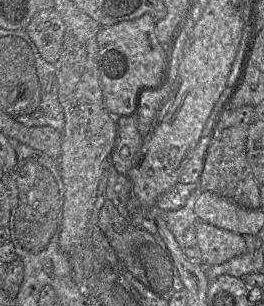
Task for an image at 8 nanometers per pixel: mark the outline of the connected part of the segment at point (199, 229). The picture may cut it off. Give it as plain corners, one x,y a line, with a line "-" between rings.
201,220
195,226
195,233
201,251
199,262
204,267
222,264
246,251
245,238
241,234

